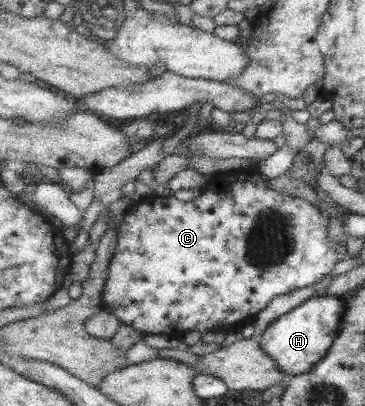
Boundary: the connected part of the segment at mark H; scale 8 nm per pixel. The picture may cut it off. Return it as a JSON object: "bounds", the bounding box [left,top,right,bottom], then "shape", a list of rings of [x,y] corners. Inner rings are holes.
{"bounds":[257,295,347,377],"shape":[[[315,295],[289,314],[281,316],[257,338],[264,351],[277,361],[277,366],[287,377],[305,375],[329,354],[330,348],[344,327],[347,309],[347,297]]]}

